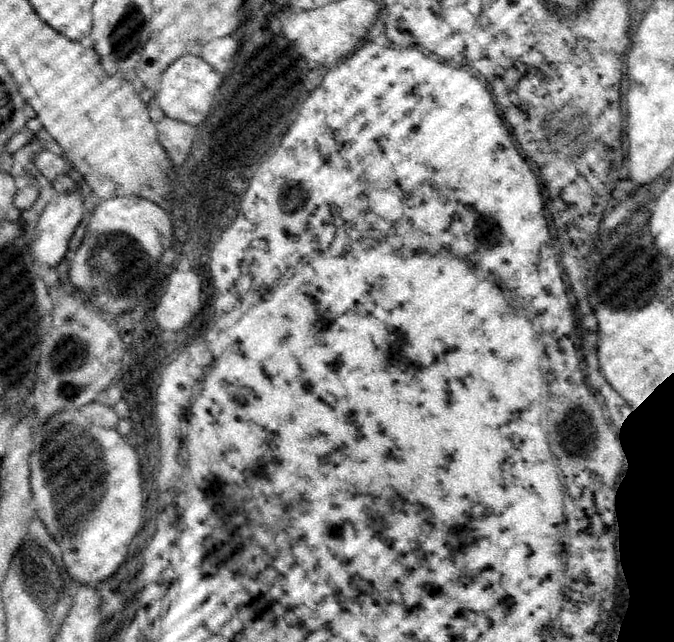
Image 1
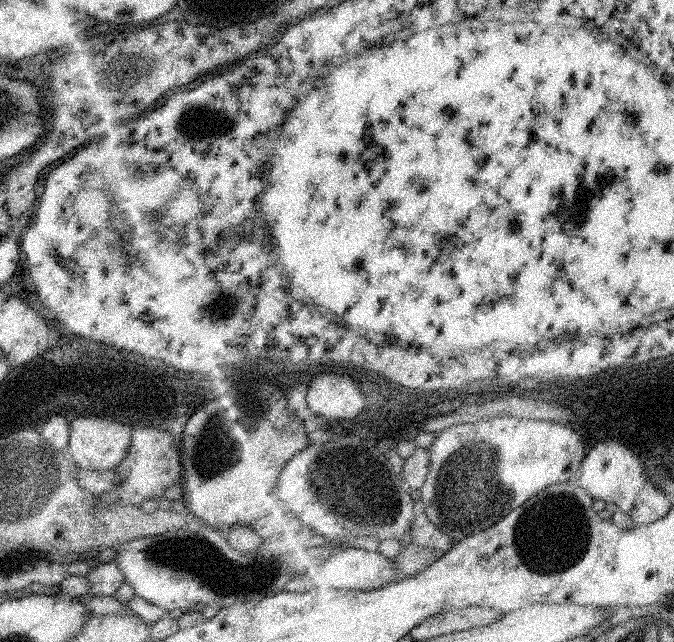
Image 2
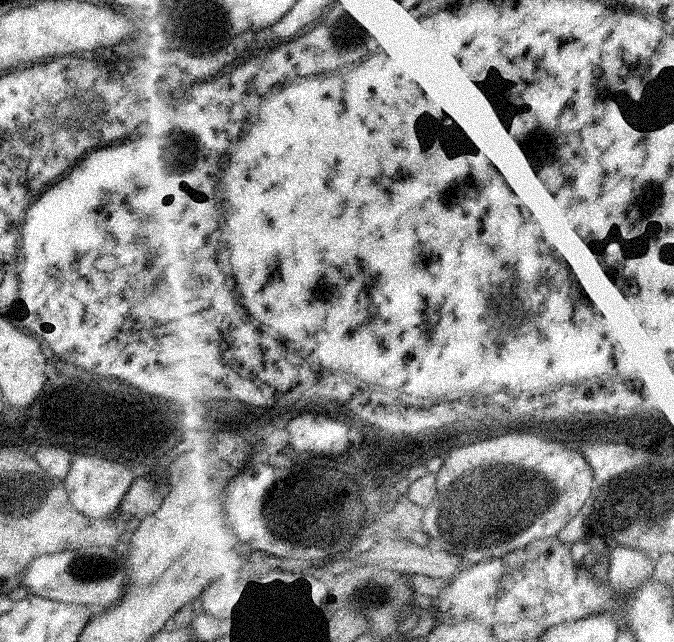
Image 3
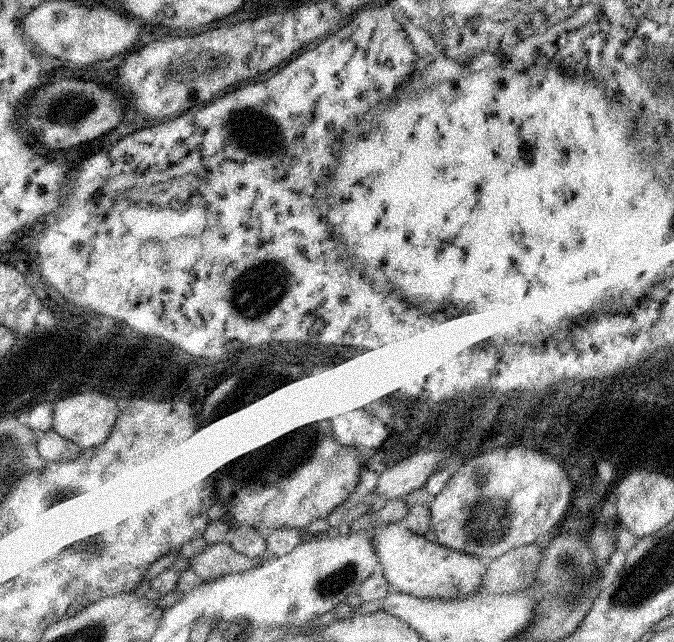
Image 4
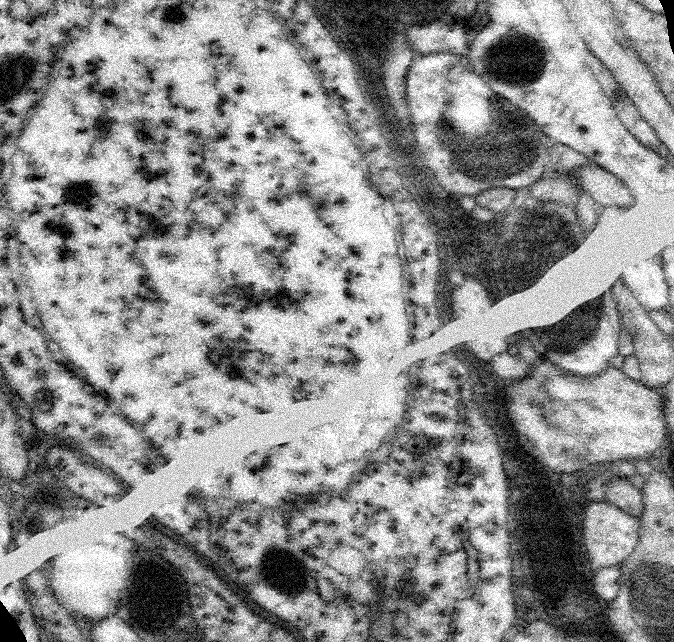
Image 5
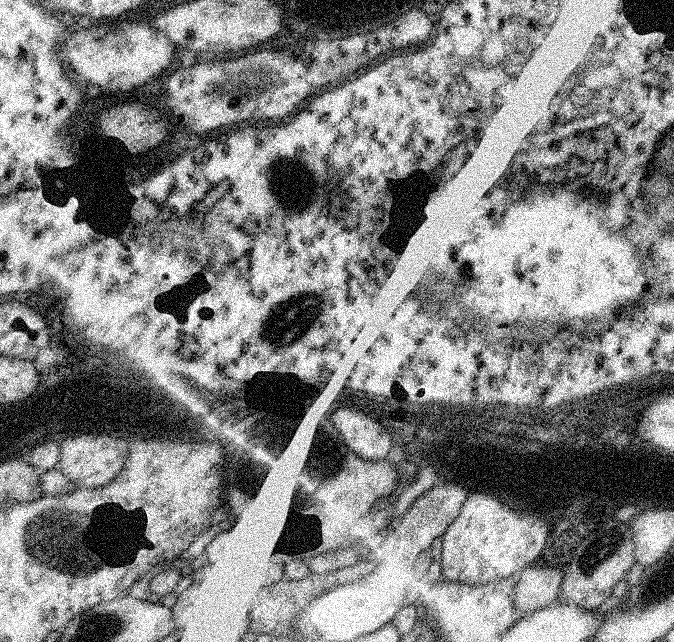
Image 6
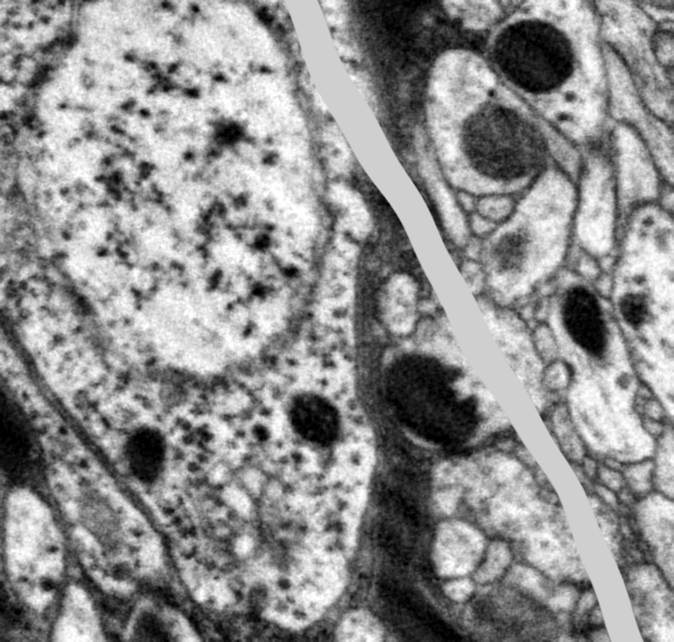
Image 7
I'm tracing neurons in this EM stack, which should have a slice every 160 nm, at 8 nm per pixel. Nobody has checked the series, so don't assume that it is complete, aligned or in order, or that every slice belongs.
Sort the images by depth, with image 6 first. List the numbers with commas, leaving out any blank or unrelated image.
6, 4, 7, 2, 5, 3, 1

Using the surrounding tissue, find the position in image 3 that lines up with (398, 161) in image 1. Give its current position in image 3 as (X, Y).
(125, 272)

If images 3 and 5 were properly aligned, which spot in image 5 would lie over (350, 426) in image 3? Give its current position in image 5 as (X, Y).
(462, 288)

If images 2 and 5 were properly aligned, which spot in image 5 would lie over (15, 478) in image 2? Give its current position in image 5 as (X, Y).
(662, 605)

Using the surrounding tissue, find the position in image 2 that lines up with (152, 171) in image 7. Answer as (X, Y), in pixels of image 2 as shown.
(501, 164)

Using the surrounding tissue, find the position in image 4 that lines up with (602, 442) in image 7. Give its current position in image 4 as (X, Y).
(182, 590)

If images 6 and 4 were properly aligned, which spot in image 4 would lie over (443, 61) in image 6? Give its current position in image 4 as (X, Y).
(427, 11)

